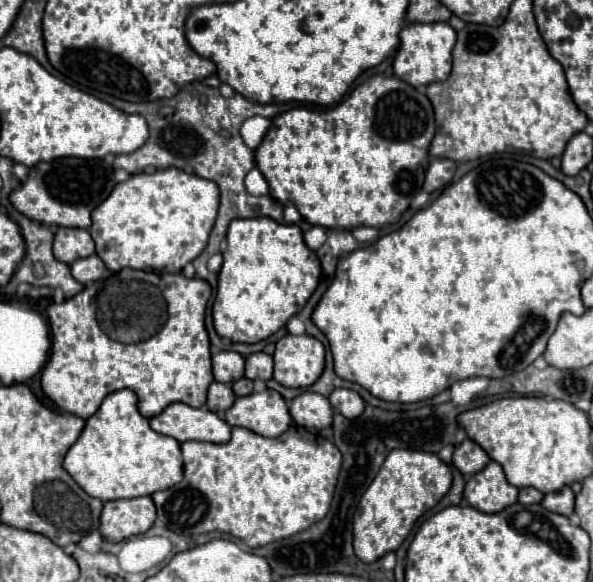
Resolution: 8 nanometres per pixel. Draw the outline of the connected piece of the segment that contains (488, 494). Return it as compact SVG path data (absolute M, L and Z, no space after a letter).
M495 461L475 473L465 485L465 499L483 513L499 513L517 503L517 493L519 489L505 479L501 465Z

